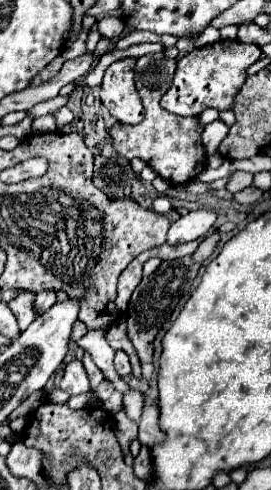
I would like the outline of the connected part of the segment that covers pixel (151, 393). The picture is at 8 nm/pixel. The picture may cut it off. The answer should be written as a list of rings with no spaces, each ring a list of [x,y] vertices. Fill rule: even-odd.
[[[151,385],[143,393],[143,413],[137,423],[139,425],[139,441],[149,447],[163,439],[163,431],[159,429],[159,410],[155,401],[157,401],[157,387]]]

